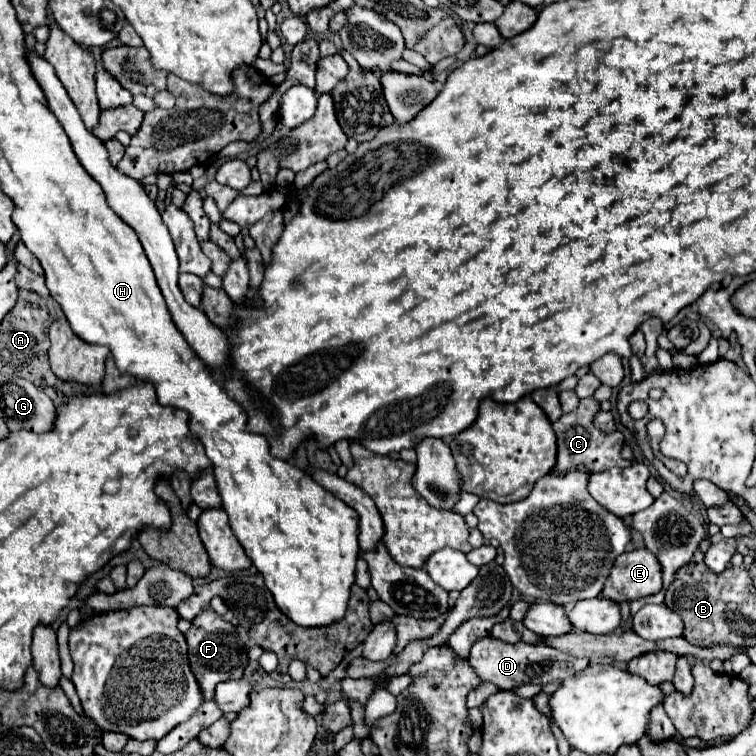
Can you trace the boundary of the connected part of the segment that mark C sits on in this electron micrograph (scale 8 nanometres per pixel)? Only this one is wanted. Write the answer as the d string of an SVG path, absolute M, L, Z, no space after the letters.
M586 397L580 401L578 409L572 413L562 415L554 423L554 431L558 437L558 461L556 461L556 473L566 473L570 469L576 469L578 465L588 467L590 473L600 473L610 467L628 467L630 461L622 459L620 451L624 445L624 435L622 431L612 431L612 433L602 433L598 427L594 427L594 415L600 411L600 401L594 397Z

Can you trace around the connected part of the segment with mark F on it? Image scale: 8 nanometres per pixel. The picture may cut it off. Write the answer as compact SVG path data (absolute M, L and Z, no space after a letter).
M212 609L202 611L198 617L194 617L192 627L184 633L188 641L188 661L190 669L202 689L204 699L214 697L214 687L220 681L240 679L244 675L244 669L248 665L246 647L240 643L236 627L232 627L228 621L224 621L220 615L216 615Z

